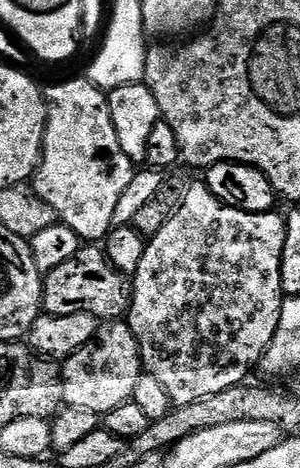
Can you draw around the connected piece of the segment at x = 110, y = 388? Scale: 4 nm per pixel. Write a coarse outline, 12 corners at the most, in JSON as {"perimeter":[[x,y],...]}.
{"perimeter":[[125,320],[61,362],[62,400],[104,415],[131,400],[142,356]]}

